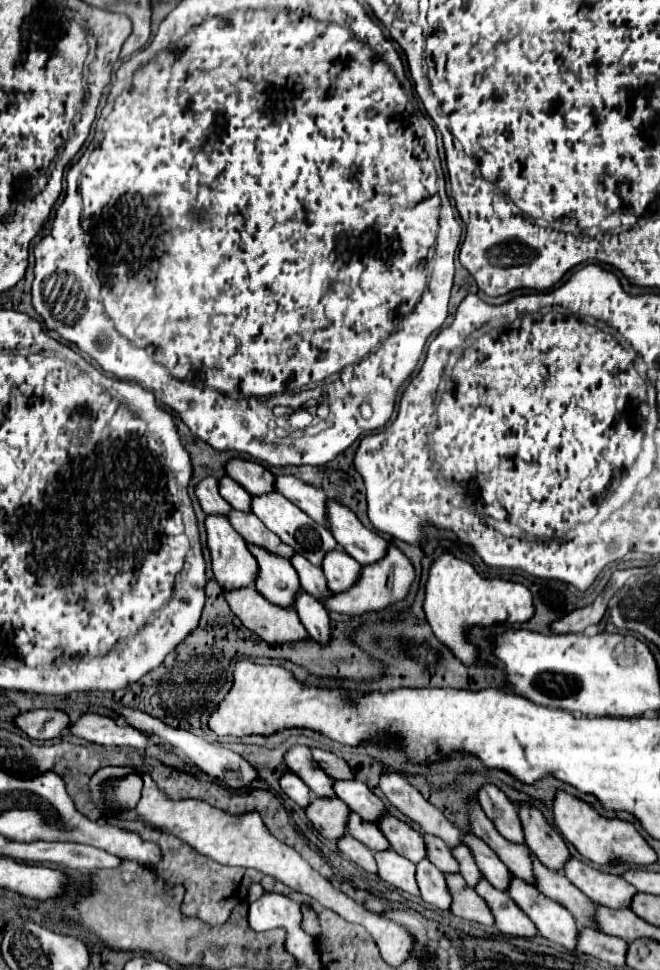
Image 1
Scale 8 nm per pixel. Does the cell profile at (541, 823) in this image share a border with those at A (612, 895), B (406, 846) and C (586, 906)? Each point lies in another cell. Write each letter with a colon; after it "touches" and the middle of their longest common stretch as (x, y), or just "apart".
A: touches (563, 862)
B: apart
C: touches (544, 863)

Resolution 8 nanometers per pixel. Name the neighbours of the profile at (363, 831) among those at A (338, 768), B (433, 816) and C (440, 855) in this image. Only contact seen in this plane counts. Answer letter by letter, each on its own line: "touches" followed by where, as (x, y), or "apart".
A: apart
B: apart
C: apart

